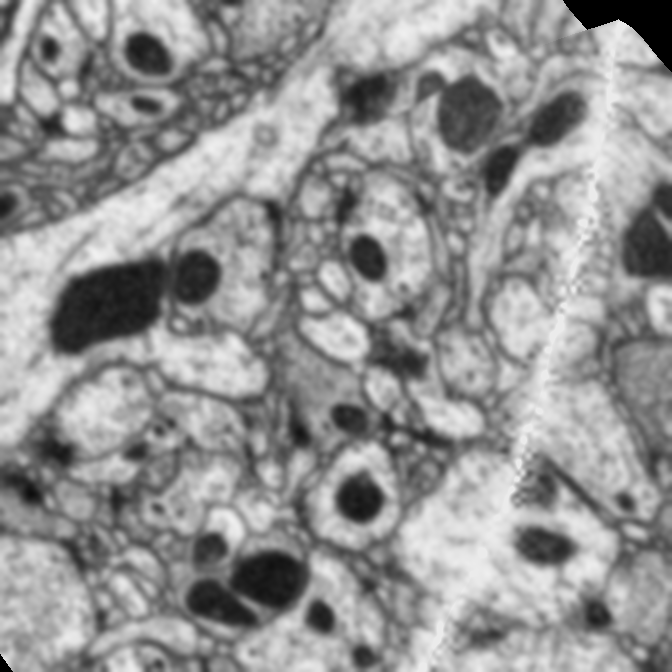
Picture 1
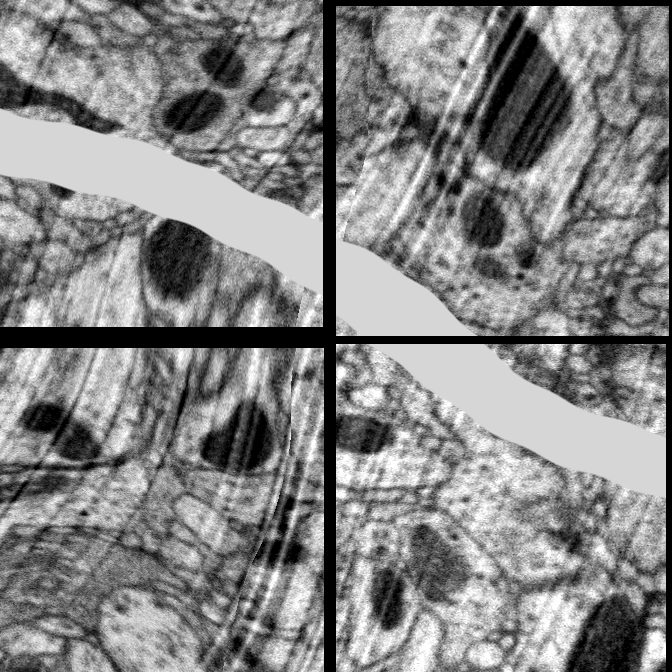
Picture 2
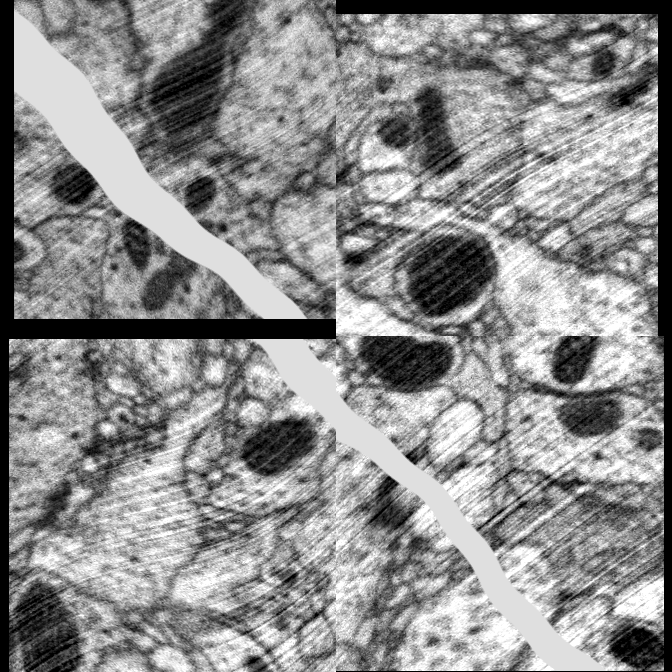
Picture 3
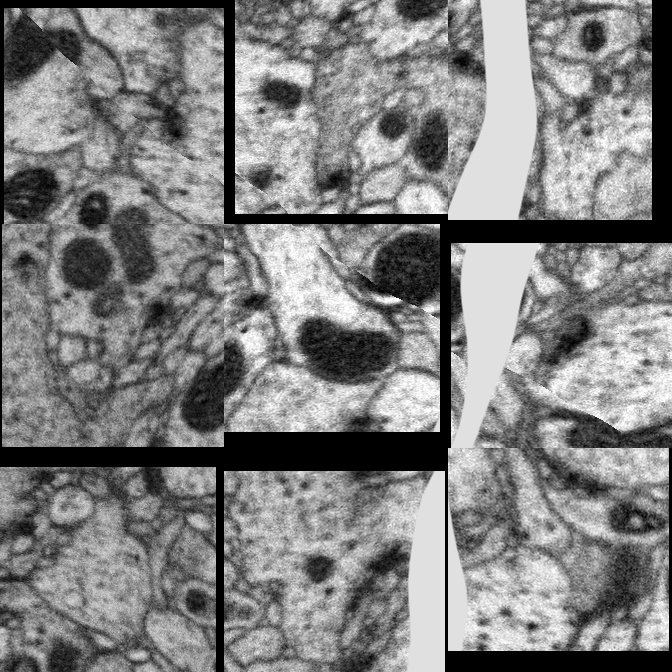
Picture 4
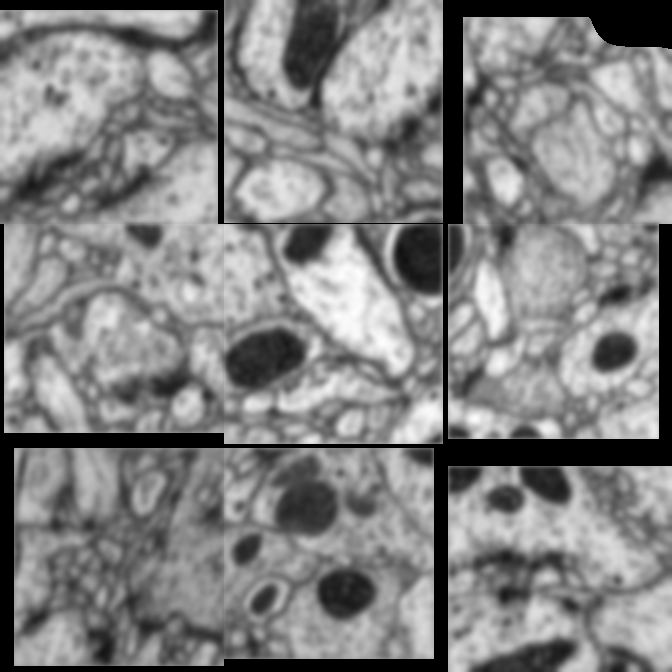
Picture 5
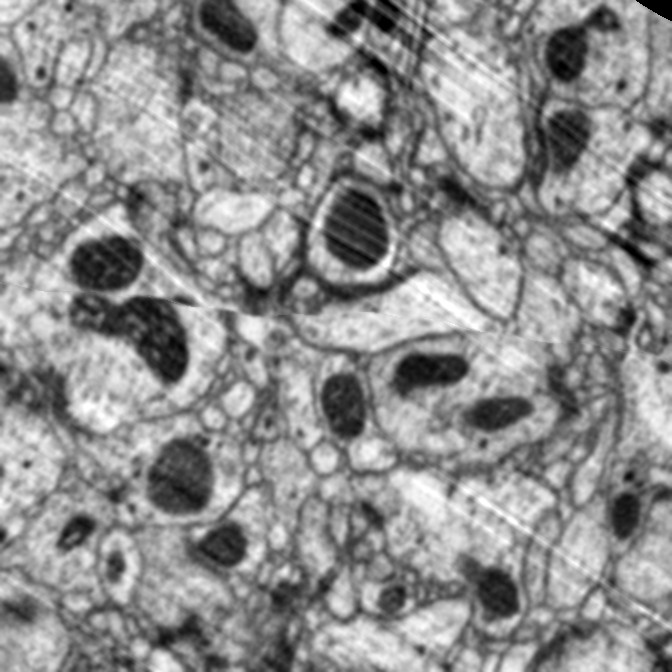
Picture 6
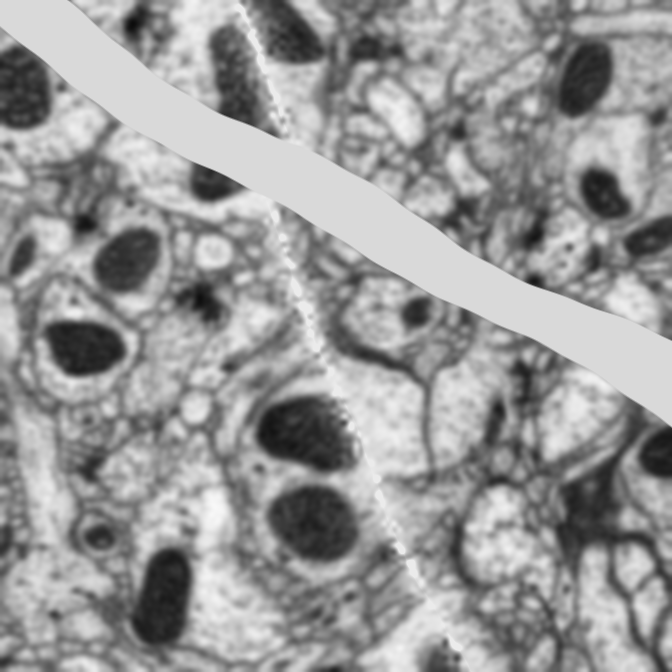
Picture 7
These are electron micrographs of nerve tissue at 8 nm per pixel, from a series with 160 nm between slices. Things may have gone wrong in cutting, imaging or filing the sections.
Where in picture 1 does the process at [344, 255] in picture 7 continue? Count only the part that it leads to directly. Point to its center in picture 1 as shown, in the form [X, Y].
[260, 515]

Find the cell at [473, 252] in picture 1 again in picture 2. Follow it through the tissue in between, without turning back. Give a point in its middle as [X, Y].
[385, 603]

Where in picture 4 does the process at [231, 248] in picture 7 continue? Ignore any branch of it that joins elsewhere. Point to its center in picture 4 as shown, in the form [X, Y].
[222, 280]

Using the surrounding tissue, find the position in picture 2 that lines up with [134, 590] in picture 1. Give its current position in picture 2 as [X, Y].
[268, 5]

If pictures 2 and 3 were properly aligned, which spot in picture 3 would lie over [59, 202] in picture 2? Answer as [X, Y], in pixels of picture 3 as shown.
[600, 193]

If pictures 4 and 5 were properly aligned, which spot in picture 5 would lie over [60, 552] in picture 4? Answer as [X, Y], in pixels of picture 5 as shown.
[90, 515]

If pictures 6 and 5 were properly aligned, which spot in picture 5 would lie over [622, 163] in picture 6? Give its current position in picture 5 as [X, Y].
[261, 13]

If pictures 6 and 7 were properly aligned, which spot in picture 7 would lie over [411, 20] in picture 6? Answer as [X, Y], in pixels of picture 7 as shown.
[644, 266]

